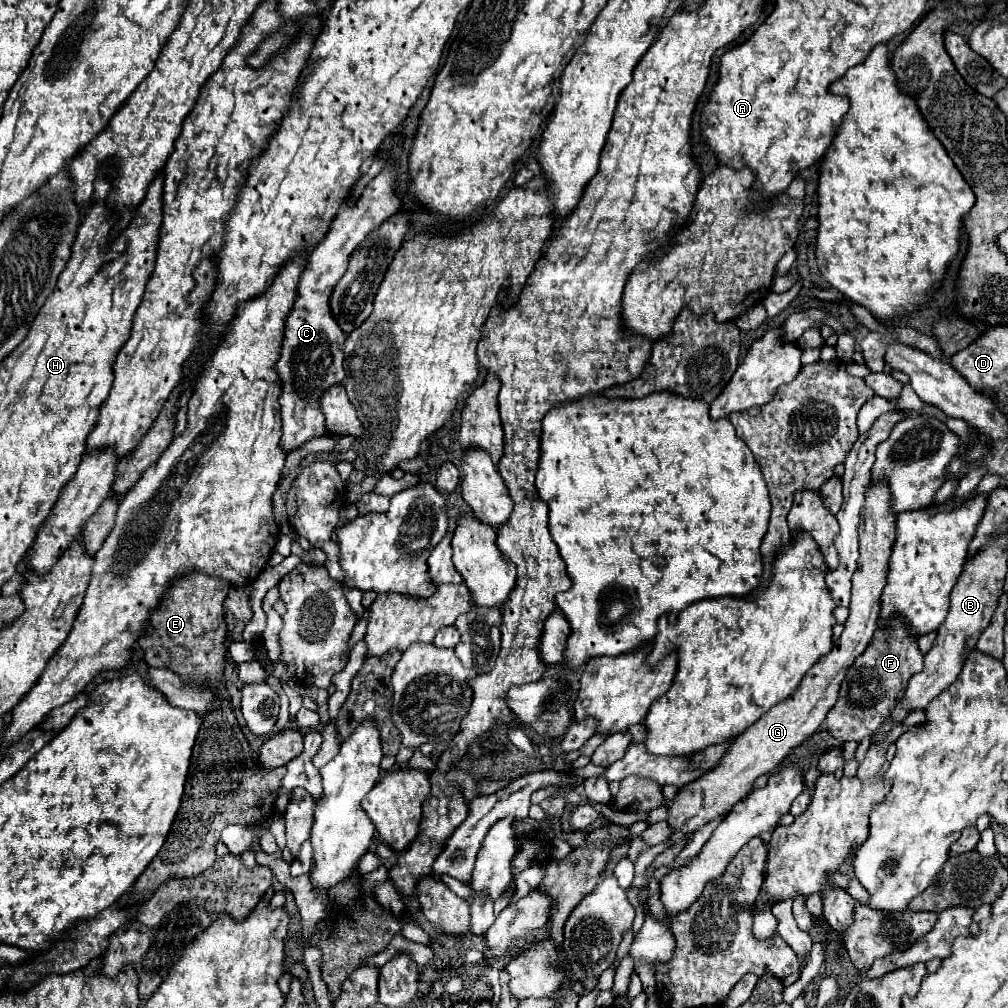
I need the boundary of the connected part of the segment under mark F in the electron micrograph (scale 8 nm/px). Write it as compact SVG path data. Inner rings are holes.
M900 620L890 624L886 630L876 632L870 646L856 658L848 668L848 674L842 682L838 702L826 716L826 730L840 742L856 740L860 742L866 736L872 736L882 720L890 714L894 702L904 694L908 678L914 672L922 670L922 654L918 650L916 638L908 634L906 624Z

